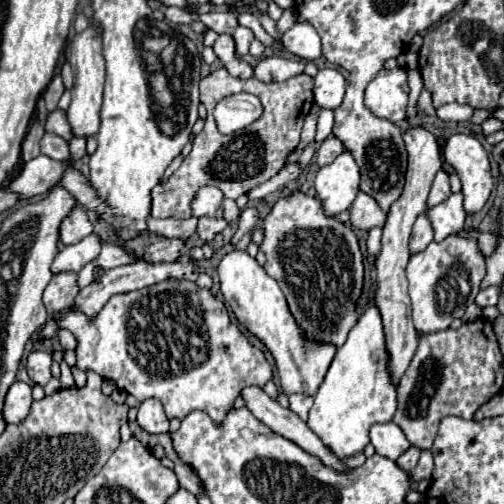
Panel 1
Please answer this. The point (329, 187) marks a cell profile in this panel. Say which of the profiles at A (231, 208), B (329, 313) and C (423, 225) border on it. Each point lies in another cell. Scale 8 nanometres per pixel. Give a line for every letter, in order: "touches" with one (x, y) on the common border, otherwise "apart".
A: apart
B: touches (322, 208)
C: apart

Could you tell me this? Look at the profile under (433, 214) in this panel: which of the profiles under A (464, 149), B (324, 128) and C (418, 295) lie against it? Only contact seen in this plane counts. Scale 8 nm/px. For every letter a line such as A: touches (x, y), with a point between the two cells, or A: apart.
A: touches (462, 204)
B: apart
C: touches (444, 238)

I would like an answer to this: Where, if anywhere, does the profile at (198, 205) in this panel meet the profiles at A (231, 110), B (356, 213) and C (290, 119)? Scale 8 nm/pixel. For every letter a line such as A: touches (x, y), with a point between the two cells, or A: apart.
A: apart
B: apart
C: touches (198, 189)

